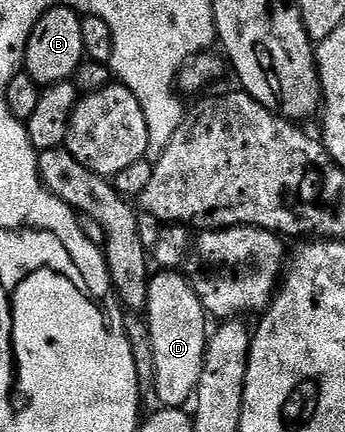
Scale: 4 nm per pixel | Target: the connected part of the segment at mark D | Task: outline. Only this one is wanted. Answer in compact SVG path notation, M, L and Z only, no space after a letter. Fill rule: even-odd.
M160 270L149 277L146 321L150 340L153 342L156 373L154 398L160 401L157 403L164 408L187 407L193 401L198 380L202 376L210 318L205 314L203 304L183 273Z

